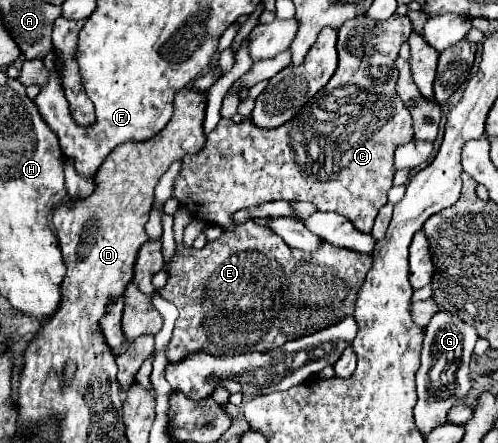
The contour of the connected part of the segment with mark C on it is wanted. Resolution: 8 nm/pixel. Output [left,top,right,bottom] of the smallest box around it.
[173,17,413,233]

